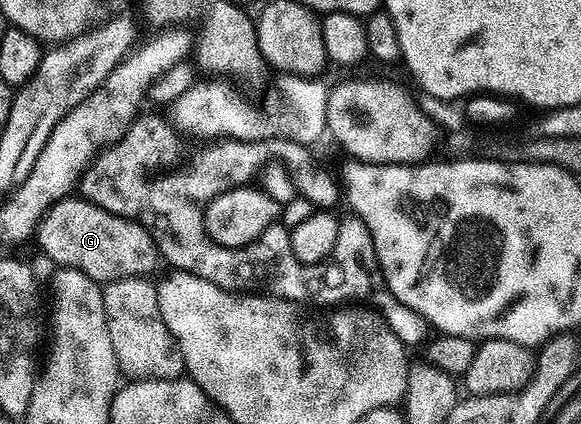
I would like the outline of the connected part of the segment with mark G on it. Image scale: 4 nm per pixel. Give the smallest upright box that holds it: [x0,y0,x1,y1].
[35,197,159,285]

